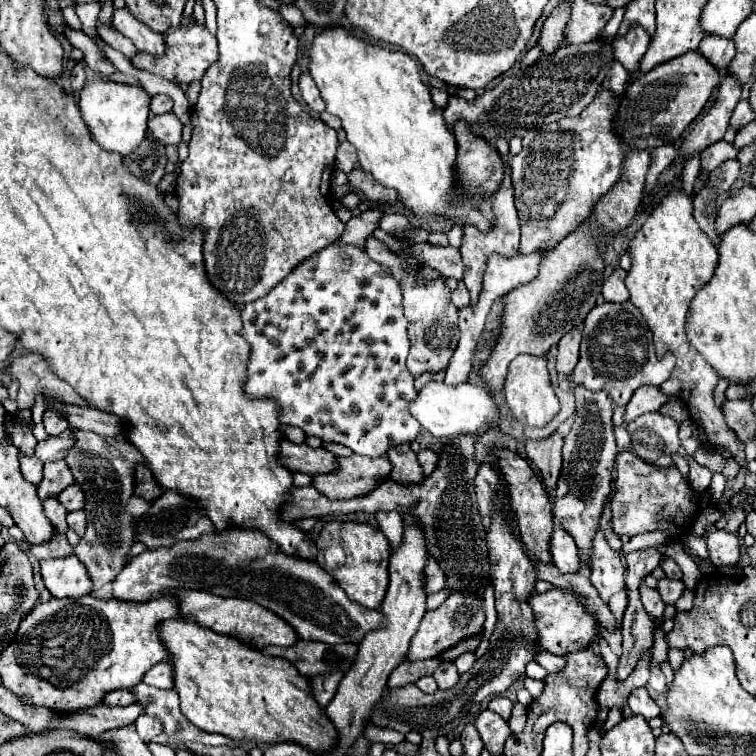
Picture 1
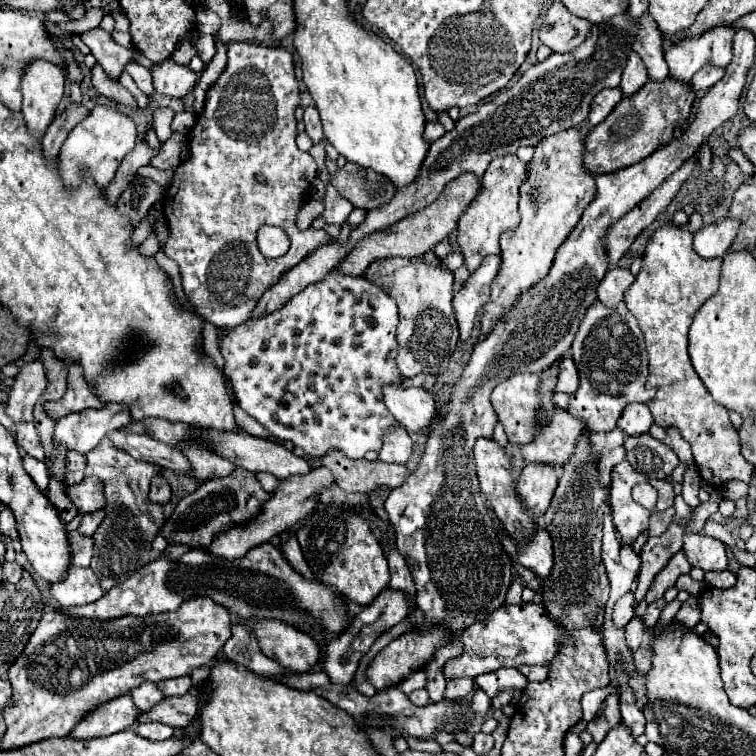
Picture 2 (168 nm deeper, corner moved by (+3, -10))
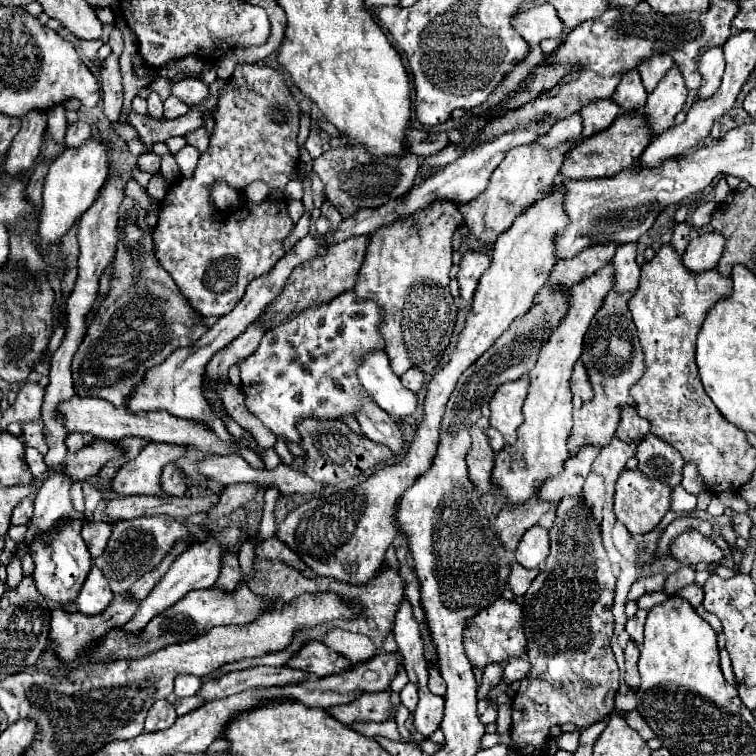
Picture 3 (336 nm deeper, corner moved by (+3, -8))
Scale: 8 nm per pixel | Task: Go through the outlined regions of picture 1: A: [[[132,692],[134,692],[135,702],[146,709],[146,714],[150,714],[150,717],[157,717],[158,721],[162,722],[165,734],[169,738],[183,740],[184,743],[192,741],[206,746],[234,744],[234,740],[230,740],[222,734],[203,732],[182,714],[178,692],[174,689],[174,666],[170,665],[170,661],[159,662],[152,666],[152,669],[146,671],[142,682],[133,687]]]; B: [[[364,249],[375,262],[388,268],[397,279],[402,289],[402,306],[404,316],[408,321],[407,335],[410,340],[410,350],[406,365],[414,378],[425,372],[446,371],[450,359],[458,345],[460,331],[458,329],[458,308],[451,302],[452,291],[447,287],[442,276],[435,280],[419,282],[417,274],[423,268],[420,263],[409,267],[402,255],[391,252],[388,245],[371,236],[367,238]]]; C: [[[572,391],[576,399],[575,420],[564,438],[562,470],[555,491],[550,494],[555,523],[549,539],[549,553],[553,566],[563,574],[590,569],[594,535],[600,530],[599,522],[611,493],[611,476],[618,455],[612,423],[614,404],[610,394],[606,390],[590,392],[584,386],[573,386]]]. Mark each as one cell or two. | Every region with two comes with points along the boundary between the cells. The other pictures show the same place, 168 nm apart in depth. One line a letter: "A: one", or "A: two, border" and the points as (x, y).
A: two, border (142, 682), (156, 687), (173, 689)
B: one
C: two, border (555, 522), (571, 536), (579, 552), (580, 562), (583, 567)

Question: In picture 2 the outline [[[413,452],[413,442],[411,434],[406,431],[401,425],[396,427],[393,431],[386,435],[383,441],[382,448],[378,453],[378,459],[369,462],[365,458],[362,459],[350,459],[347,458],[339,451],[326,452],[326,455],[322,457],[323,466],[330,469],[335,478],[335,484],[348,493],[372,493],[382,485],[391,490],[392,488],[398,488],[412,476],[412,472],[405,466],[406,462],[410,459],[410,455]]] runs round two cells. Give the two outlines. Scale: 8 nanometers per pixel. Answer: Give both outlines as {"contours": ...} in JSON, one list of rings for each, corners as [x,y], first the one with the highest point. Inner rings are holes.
{"contours":[[[[401,425],[386,435],[378,459],[383,463],[396,463],[405,465],[413,452],[411,434]]],[[[339,451],[326,452],[323,466],[330,469],[335,484],[348,493],[372,493],[382,485],[391,490],[398,488],[412,476],[408,467],[396,463],[383,463],[380,459],[369,462],[365,458],[350,459]]]]}

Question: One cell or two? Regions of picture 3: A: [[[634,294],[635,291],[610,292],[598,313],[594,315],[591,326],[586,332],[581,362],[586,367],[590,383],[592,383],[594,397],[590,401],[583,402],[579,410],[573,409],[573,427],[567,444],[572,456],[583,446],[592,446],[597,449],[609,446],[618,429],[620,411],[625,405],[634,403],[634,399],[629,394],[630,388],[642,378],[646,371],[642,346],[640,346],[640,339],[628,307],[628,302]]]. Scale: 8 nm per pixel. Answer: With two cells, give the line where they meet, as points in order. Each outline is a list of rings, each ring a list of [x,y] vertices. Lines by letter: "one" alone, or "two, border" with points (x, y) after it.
A: one

